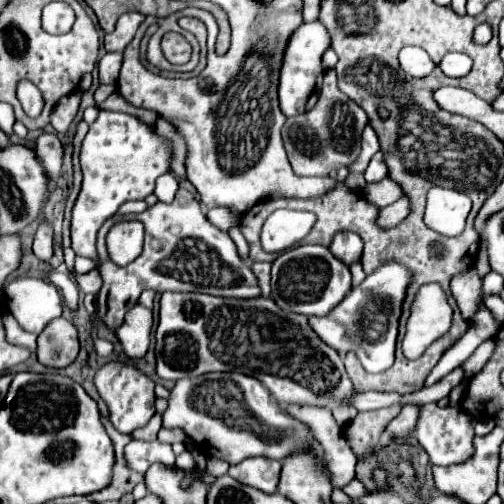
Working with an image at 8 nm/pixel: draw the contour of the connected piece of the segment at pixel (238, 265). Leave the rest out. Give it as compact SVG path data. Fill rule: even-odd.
M184 188L178 190L174 202L164 204L164 202L156 202L154 206L150 206L146 212L142 214L128 214L128 216L112 216L108 222L104 222L104 226L98 232L98 256L102 260L100 266L100 276L104 280L98 296L96 296L96 310L98 310L98 318L108 326L108 328L118 328L124 322L126 312L136 306L138 296L144 290L156 290L156 292L204 292L204 294L212 294L212 296L226 296L226 298L256 298L260 296L260 288L258 288L258 280L250 270L250 264L240 260L236 246L232 242L232 238L224 232L220 232L216 226L212 226L206 218L206 214L200 208L200 202L196 200L196 196ZM120 220L140 220L144 224L146 236L144 236L144 250L142 254L130 262L128 266L116 266L114 262L108 260L106 254L106 234L108 234L108 222L120 222Z

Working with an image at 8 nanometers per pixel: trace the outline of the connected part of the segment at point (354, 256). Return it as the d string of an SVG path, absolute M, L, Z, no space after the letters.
M338 232L332 242L330 242L330 250L344 262L344 264L352 264L360 258L362 254L362 240L358 234L354 232Z

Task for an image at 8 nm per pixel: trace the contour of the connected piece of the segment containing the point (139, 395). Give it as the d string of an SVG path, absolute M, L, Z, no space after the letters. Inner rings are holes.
M110 362L104 364L96 376L94 376L94 384L100 392L100 396L104 398L104 402L108 404L110 410L110 422L114 424L114 428L122 434L130 434L132 430L144 426L152 416L154 416L154 382L142 374L140 370L120 364L120 362Z

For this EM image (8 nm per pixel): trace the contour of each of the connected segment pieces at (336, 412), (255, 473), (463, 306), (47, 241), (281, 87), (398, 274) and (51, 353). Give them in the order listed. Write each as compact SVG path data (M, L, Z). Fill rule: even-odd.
M338 406L332 410L332 414L336 422L344 426L358 414L358 411L352 406Z
M248 458L236 466L230 466L228 474L234 480L240 480L240 484L248 484L266 494L272 494L276 492L276 486L278 486L280 468L282 468L282 462L276 462L276 460Z
M468 268L466 272L460 272L450 282L452 296L462 312L462 318L468 322L476 312L476 300L480 300L480 276L476 268Z
M42 220L38 226L38 232L34 236L34 254L40 260L52 258L52 224Z
M316 20L312 24L302 24L296 32L292 32L280 66L280 84L278 84L278 100L284 116L296 116L308 112L318 100L318 80L322 78L320 58L324 50L330 46L330 36L326 28Z
M386 262L370 272L362 284L354 286L344 300L332 308L326 318L310 316L312 330L340 354L354 352L364 370L378 374L394 364L394 346L398 336L398 320L406 290L412 284L412 270L400 262Z
M66 318L54 320L54 324L48 324L44 332L38 336L38 362L48 368L66 368L70 366L78 356L80 344L78 344L78 332L72 322Z

